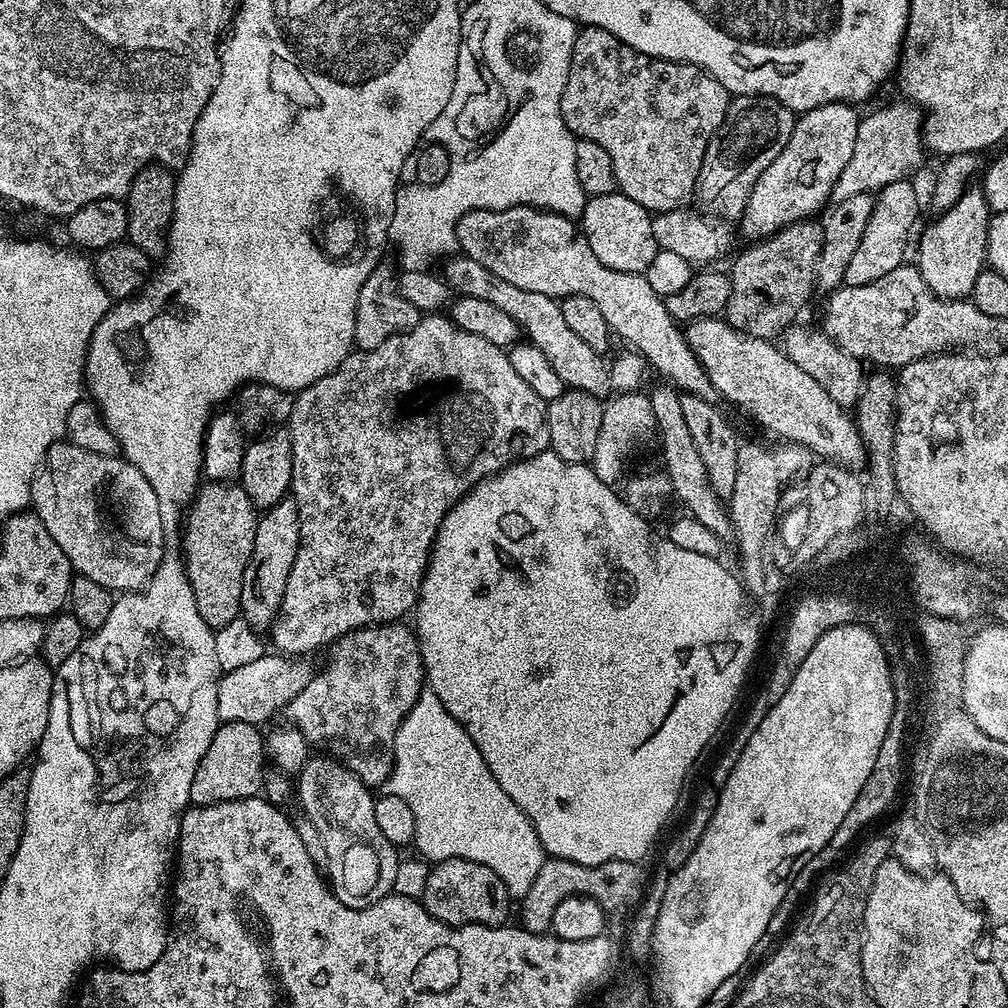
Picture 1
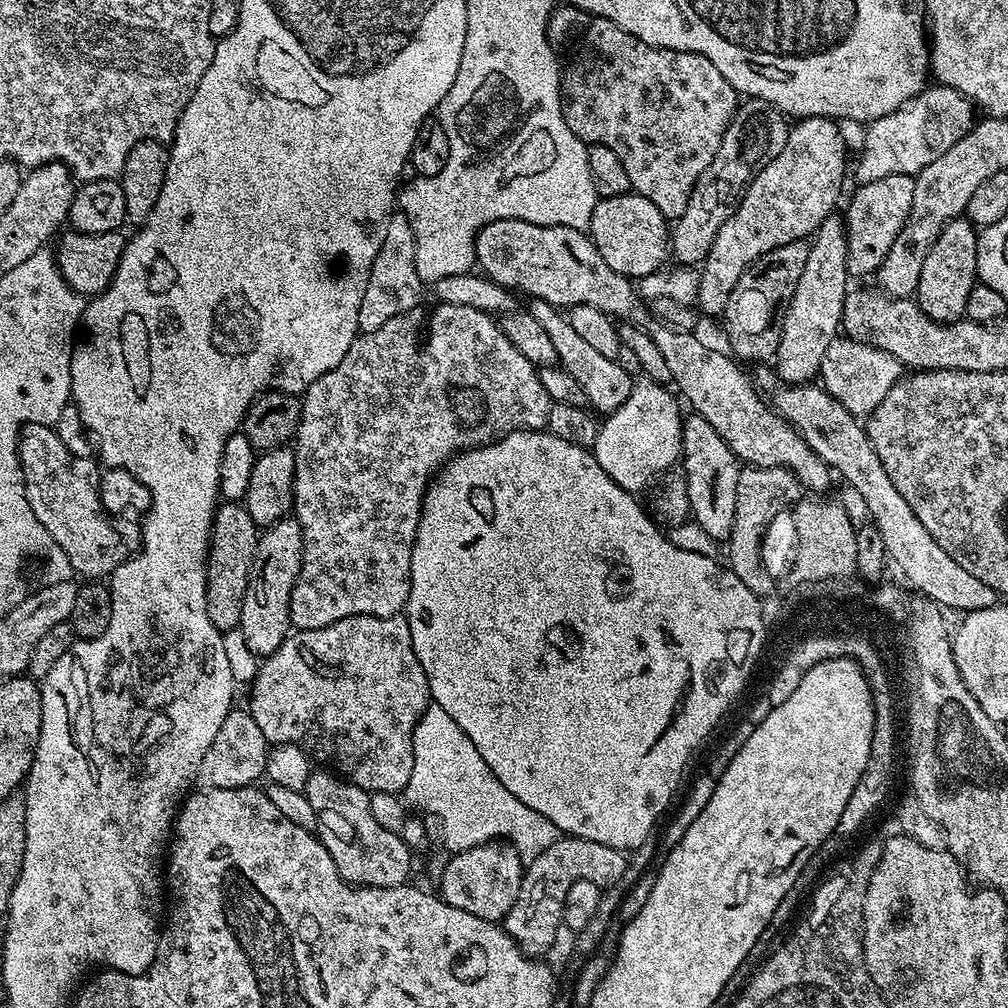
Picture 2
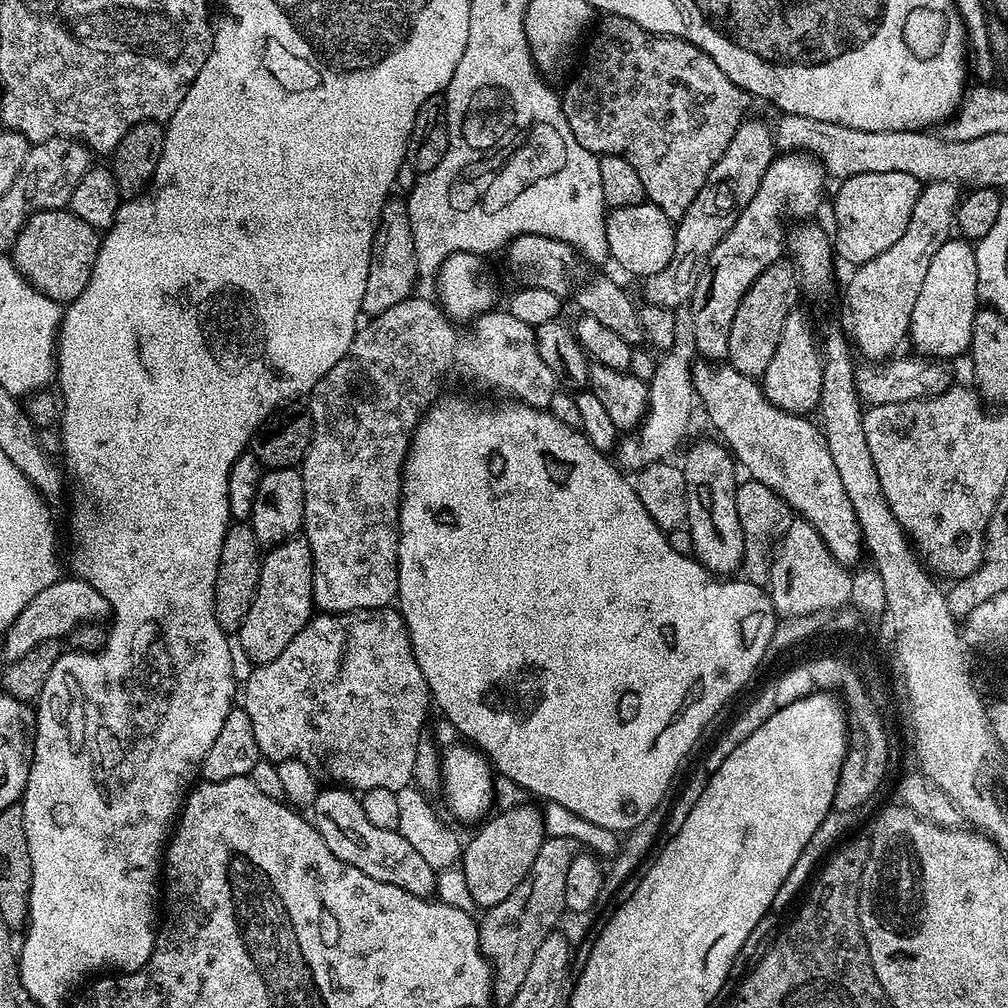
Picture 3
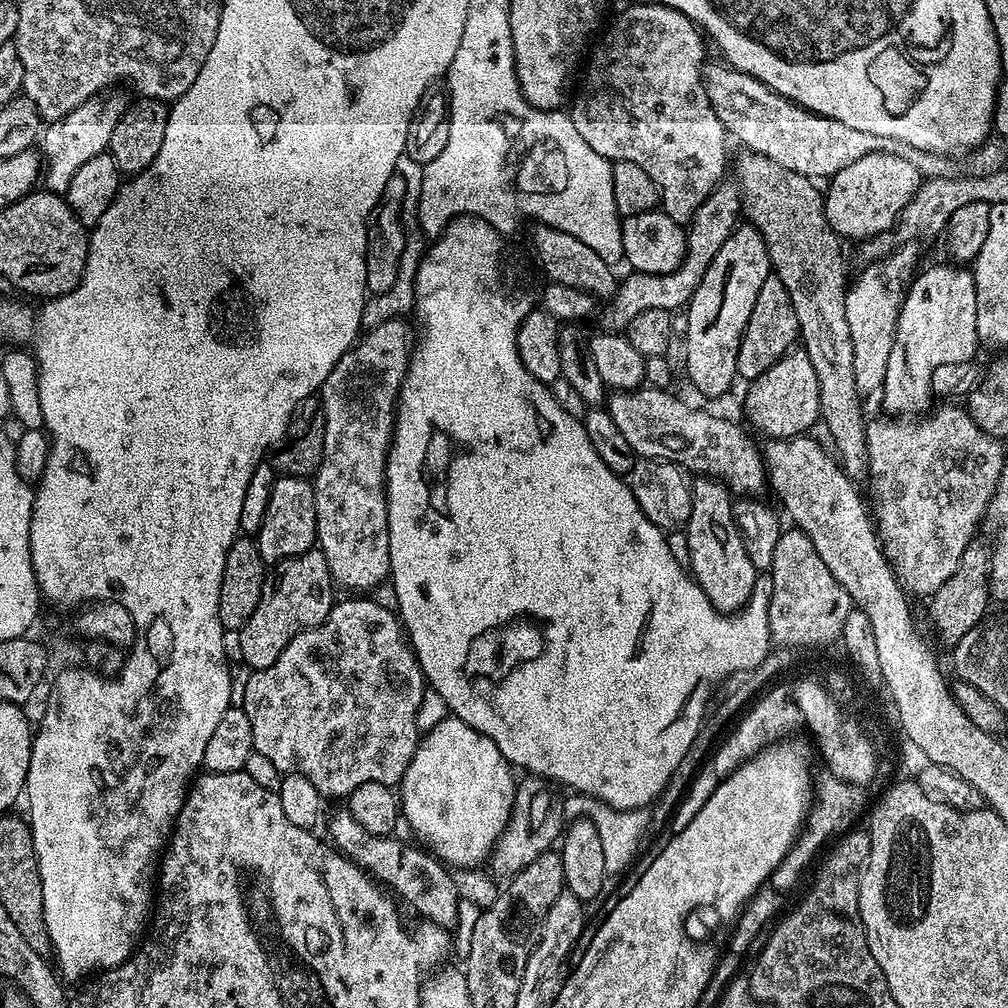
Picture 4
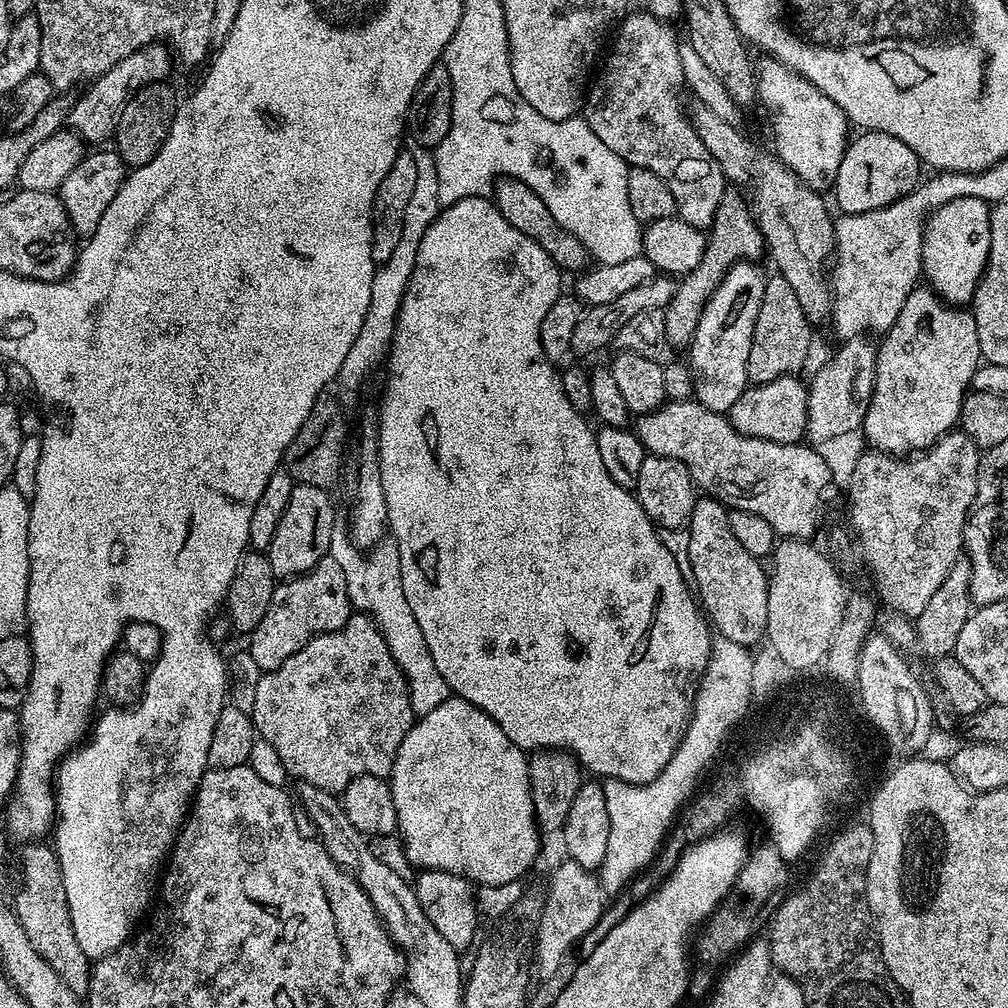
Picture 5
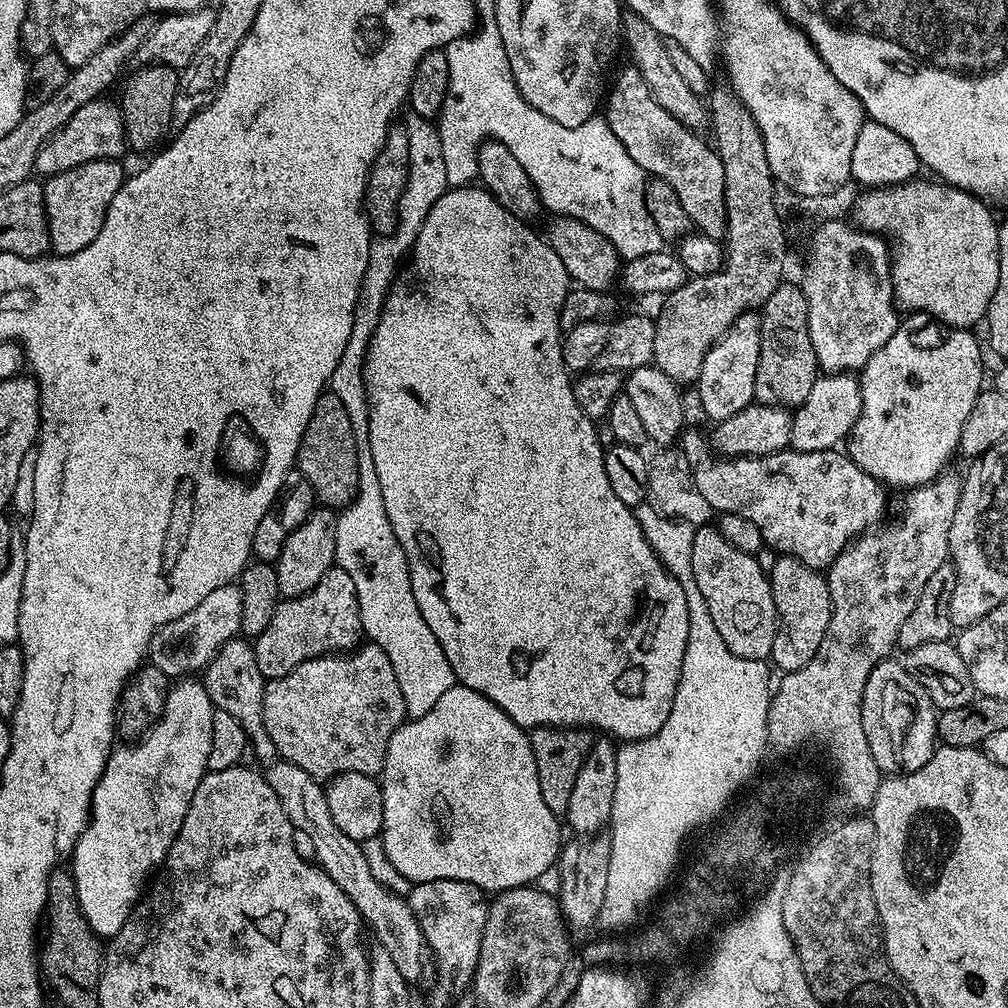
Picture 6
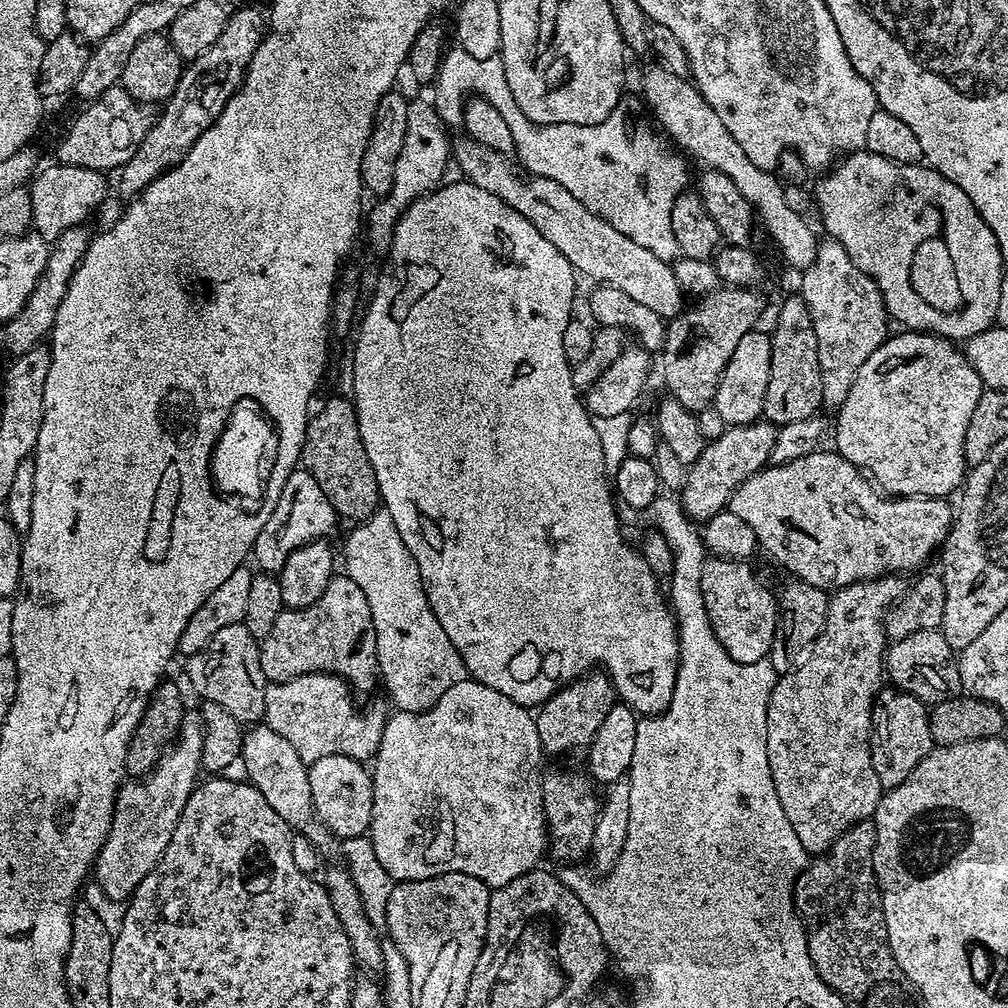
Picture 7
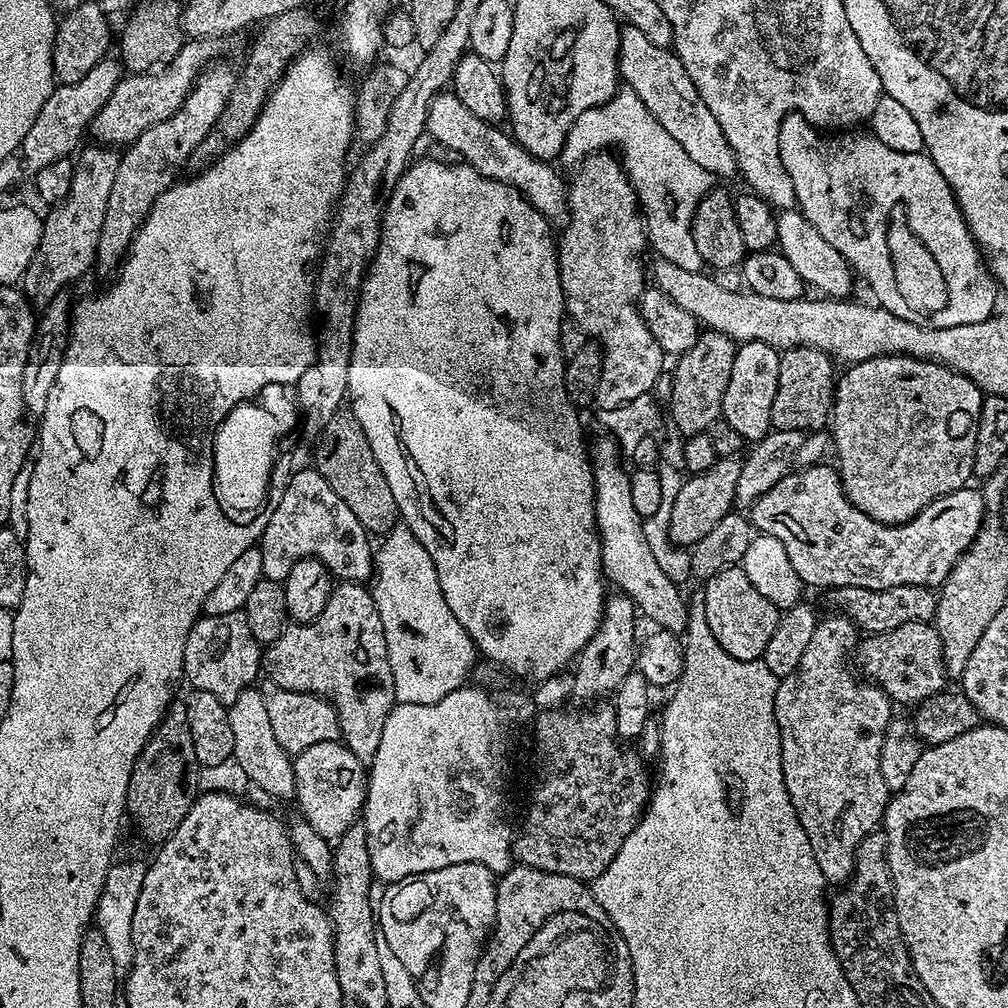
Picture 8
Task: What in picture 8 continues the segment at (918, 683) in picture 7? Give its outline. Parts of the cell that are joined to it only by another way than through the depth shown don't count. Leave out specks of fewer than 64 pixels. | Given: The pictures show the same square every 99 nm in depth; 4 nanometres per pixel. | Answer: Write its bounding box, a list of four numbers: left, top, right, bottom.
[855,622,950,706]

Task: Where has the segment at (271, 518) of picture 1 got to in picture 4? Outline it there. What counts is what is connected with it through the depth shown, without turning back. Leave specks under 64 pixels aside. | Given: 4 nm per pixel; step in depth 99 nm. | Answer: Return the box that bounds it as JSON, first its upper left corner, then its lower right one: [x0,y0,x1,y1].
[239,546,334,670]

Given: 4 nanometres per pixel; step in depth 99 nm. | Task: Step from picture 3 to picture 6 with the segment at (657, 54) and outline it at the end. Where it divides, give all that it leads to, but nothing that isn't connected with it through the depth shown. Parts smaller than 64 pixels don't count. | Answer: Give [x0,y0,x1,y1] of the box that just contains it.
[606,66,728,241]

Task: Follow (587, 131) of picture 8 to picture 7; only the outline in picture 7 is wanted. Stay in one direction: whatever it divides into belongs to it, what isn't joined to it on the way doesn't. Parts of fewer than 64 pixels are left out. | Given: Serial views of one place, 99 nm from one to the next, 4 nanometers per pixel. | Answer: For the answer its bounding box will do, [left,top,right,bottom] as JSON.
[434,46,688,262]

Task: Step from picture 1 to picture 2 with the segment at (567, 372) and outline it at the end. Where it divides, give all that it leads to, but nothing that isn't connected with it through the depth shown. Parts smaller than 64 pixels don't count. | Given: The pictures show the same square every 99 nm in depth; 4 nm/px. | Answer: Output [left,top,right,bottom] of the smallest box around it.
[531,299,633,414]

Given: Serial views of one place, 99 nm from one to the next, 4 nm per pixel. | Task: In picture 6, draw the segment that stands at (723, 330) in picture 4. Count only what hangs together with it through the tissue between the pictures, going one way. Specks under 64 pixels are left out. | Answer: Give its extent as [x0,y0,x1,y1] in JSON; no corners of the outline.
[698,310,760,422]

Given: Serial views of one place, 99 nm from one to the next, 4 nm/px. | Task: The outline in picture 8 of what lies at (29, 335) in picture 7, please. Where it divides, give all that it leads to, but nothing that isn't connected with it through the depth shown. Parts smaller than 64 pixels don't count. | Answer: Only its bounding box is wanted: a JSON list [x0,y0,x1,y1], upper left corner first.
[22,144,117,308]

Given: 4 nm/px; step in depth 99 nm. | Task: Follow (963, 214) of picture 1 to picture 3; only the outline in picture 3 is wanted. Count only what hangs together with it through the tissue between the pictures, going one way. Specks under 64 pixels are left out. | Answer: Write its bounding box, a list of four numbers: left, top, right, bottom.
[908,238,978,358]

